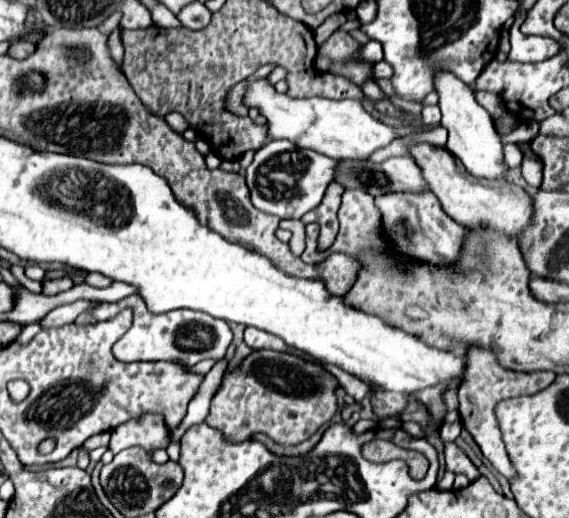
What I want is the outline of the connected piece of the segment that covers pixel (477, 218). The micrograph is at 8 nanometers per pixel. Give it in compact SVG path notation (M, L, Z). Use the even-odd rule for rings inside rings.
M429 143L411 145L409 155L419 165L421 175L425 177L425 183L435 193L445 213L457 223L461 223L463 227L489 225L505 235L519 237L519 231L531 221L531 215L533 215L531 195L527 195L521 187L507 181L489 181L489 179L469 177L469 173L465 173L465 167L455 155L451 155L447 149L433 147Z

